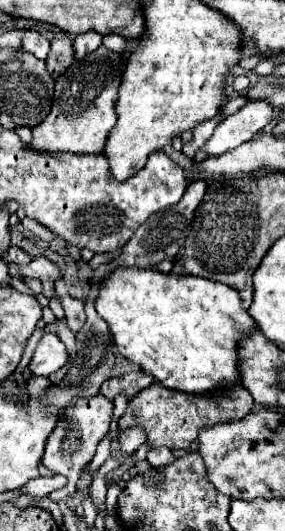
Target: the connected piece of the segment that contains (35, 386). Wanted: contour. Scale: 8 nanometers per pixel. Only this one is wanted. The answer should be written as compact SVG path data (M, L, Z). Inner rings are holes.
M32 375L32 377L28 379L28 383L26 383L26 389L28 389L28 395L30 395L30 397L38 397L38 395L42 395L42 391L44 391L48 385L50 385L50 379L48 379L48 377L36 377L36 375Z

